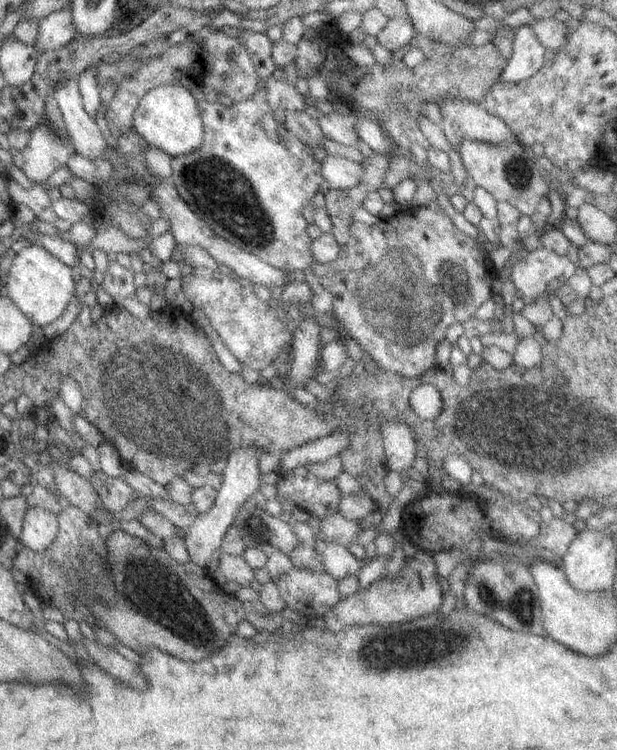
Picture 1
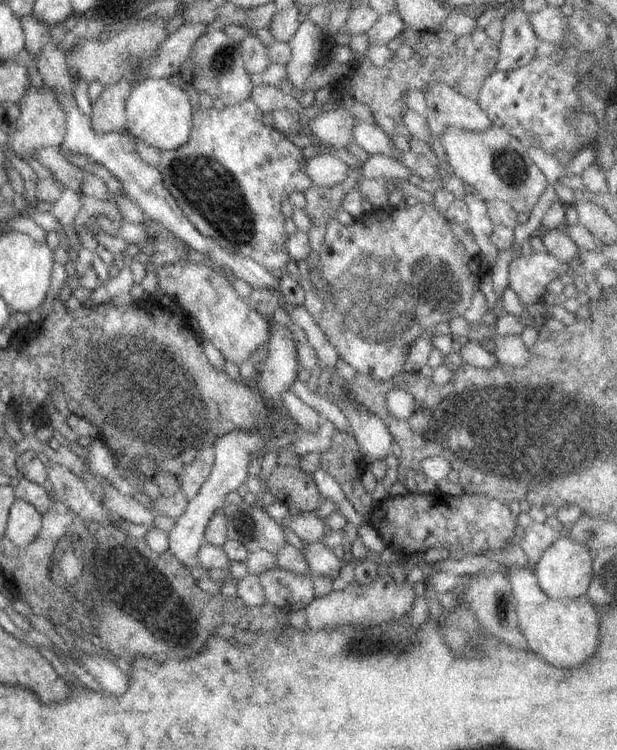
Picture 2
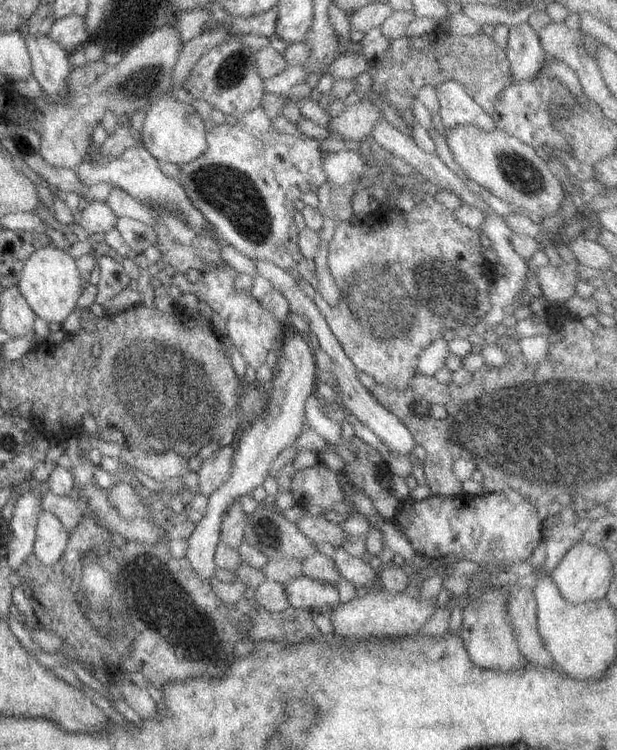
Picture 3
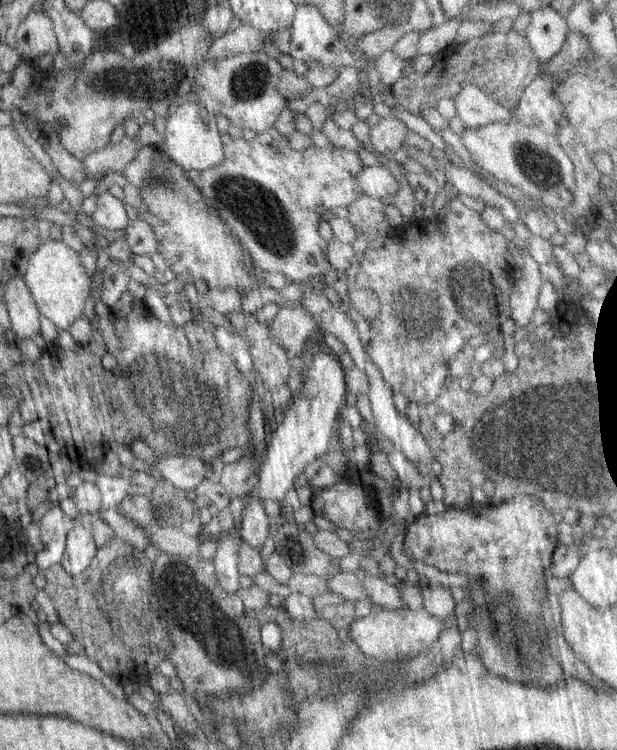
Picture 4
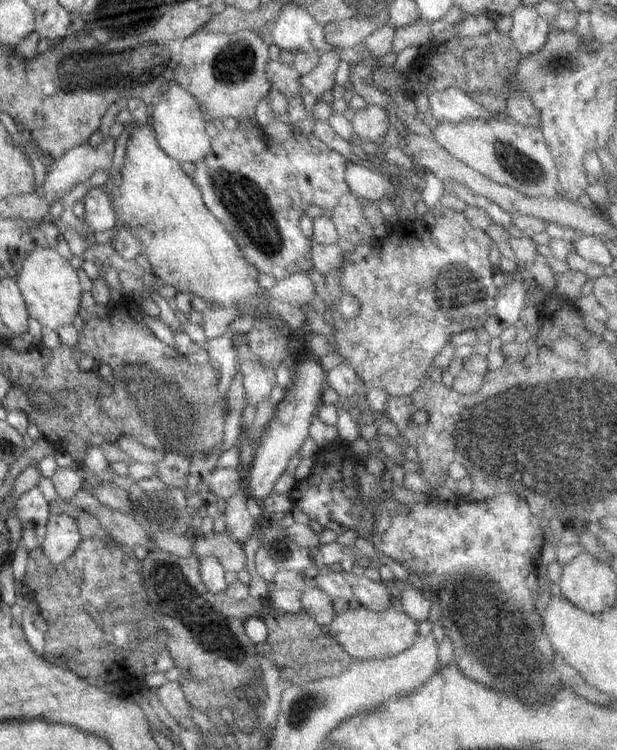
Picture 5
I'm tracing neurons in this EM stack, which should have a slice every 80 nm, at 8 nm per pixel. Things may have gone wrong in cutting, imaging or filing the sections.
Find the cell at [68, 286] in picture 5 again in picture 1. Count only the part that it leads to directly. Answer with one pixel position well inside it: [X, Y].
[39, 284]

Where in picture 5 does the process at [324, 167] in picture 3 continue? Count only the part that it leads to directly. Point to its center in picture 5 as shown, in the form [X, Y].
[367, 183]

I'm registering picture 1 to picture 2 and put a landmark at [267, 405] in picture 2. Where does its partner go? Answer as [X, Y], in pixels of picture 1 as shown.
[287, 412]

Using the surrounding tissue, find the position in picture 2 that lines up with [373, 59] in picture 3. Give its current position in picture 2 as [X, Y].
[358, 68]

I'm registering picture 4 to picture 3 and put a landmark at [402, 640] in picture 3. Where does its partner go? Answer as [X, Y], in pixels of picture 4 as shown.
[416, 648]

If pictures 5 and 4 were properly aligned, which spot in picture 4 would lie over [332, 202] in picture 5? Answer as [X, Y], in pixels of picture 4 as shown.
[351, 205]

